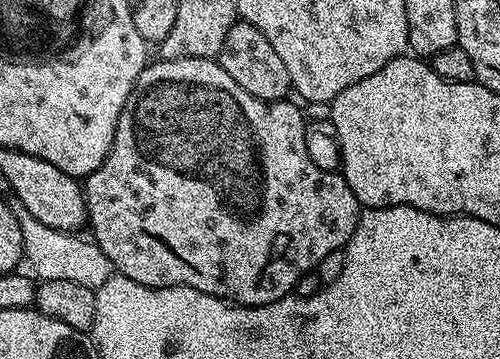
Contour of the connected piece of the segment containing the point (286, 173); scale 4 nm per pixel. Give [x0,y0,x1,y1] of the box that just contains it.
[82,58,361,306]

